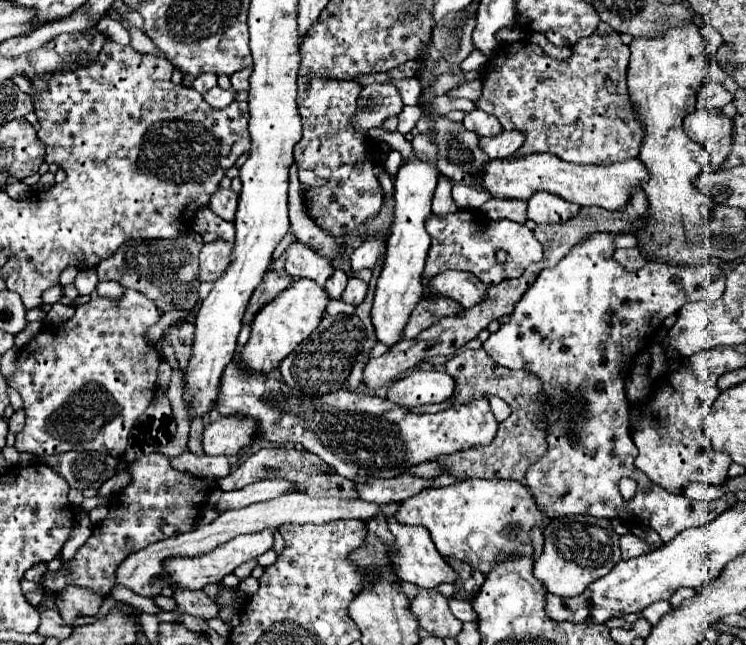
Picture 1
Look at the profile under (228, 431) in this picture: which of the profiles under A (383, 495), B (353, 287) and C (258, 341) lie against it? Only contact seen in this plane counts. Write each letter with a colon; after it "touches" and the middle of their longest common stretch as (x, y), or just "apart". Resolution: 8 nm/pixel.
A: apart
B: apart
C: apart

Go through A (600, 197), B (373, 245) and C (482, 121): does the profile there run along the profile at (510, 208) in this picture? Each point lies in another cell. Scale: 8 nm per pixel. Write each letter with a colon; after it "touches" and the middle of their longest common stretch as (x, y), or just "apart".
A: touches (509, 198)
B: apart
C: apart

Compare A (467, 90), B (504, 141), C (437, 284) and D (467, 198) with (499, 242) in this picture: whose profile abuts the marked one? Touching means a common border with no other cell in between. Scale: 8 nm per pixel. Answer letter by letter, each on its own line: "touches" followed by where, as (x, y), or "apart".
A: apart
B: apart
C: touches (457, 270)
D: touches (469, 208)

